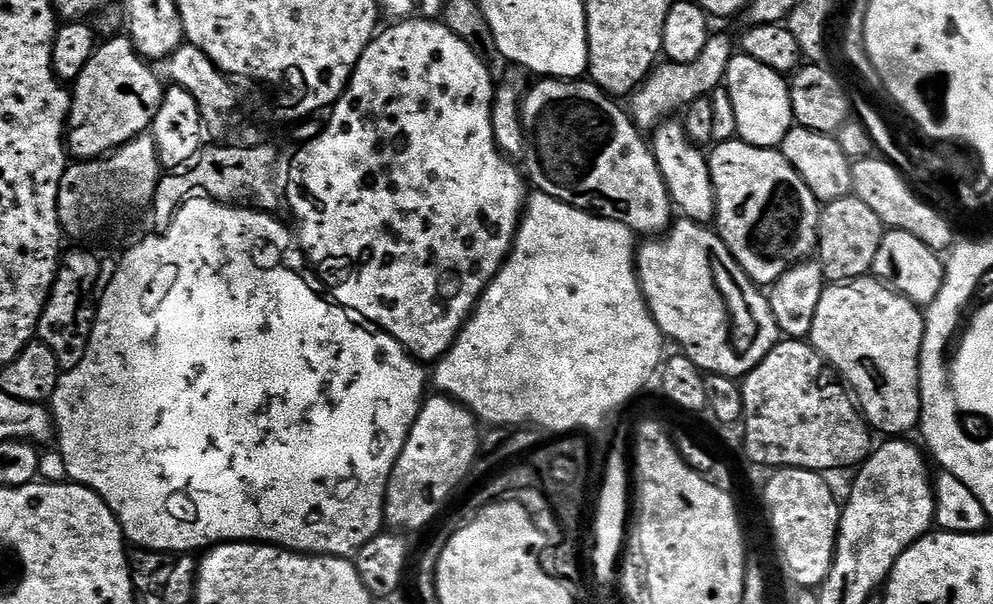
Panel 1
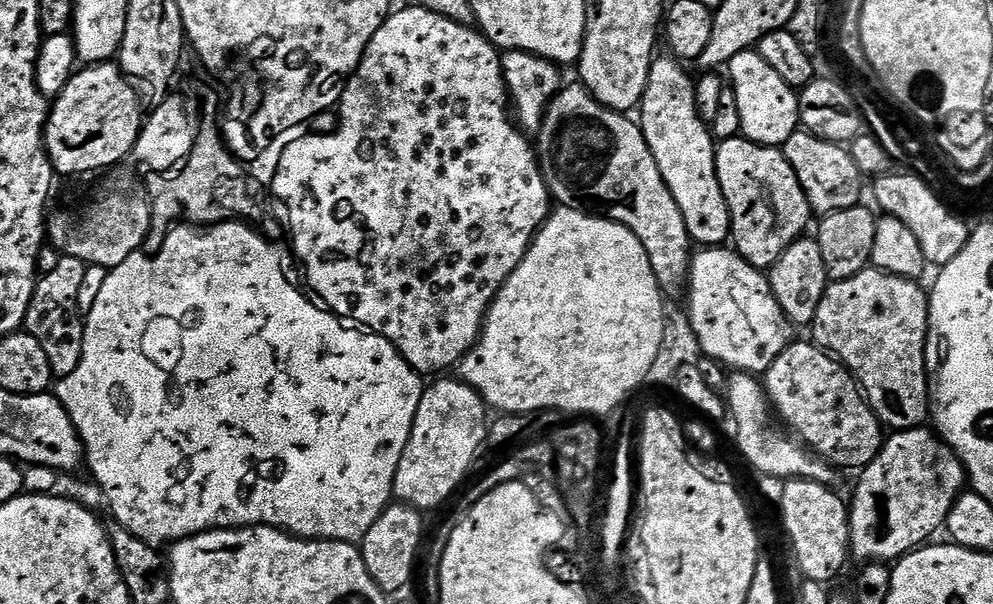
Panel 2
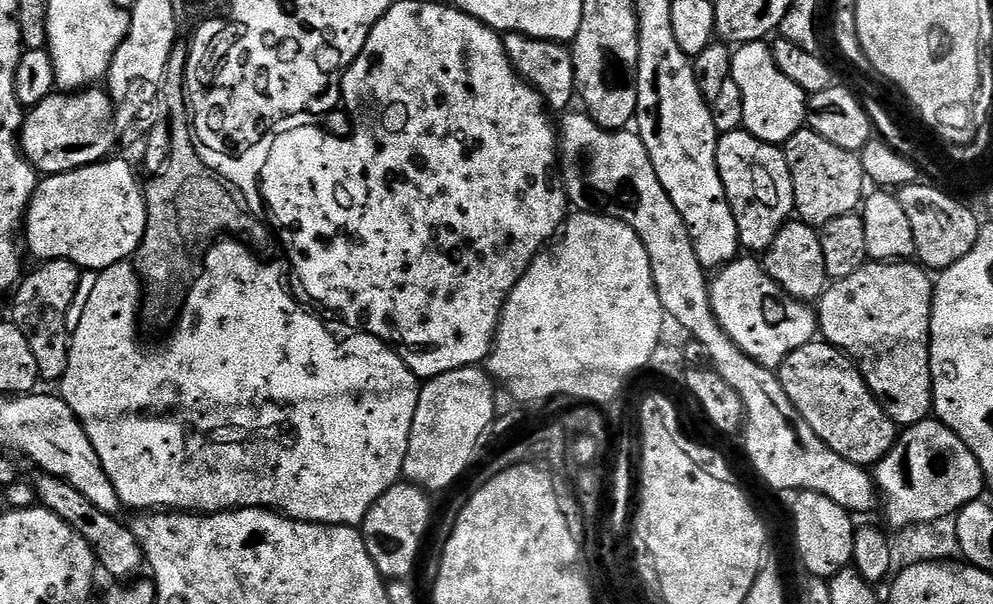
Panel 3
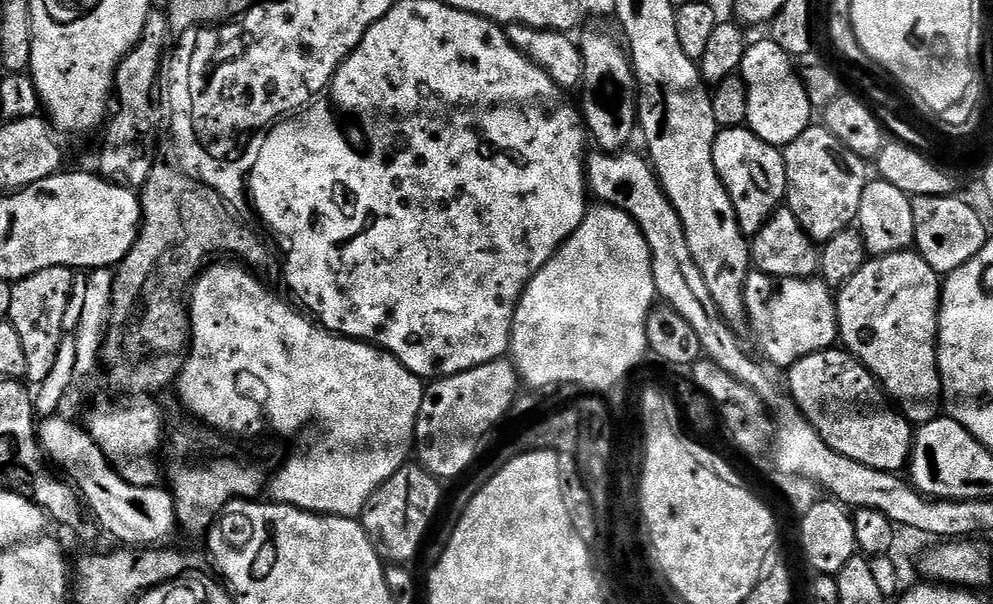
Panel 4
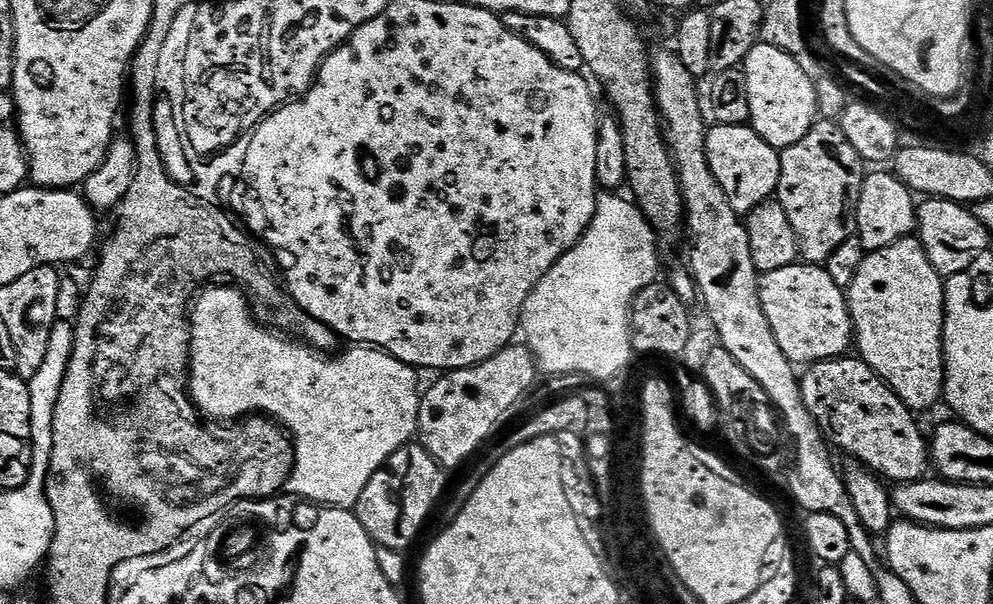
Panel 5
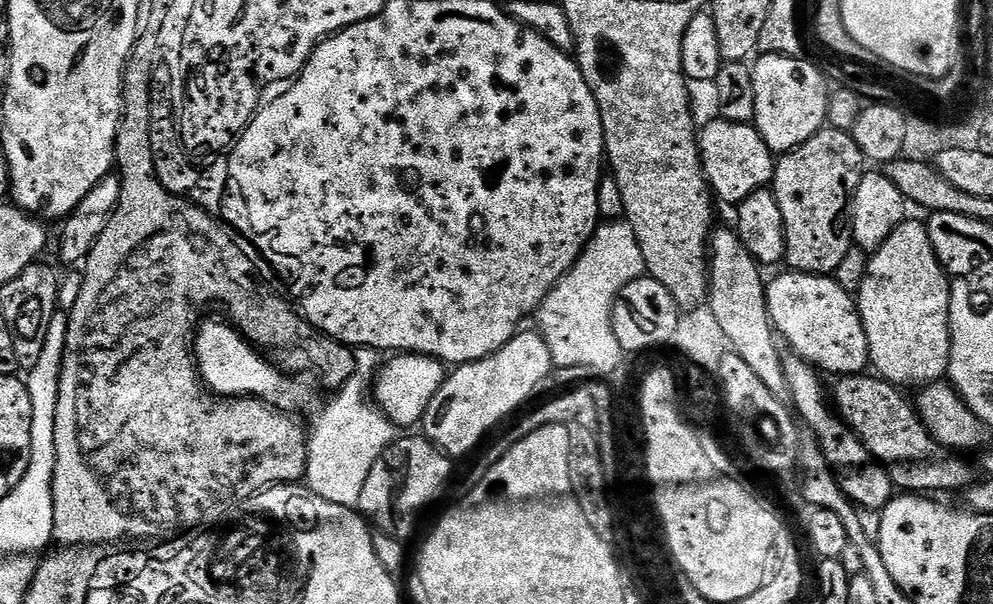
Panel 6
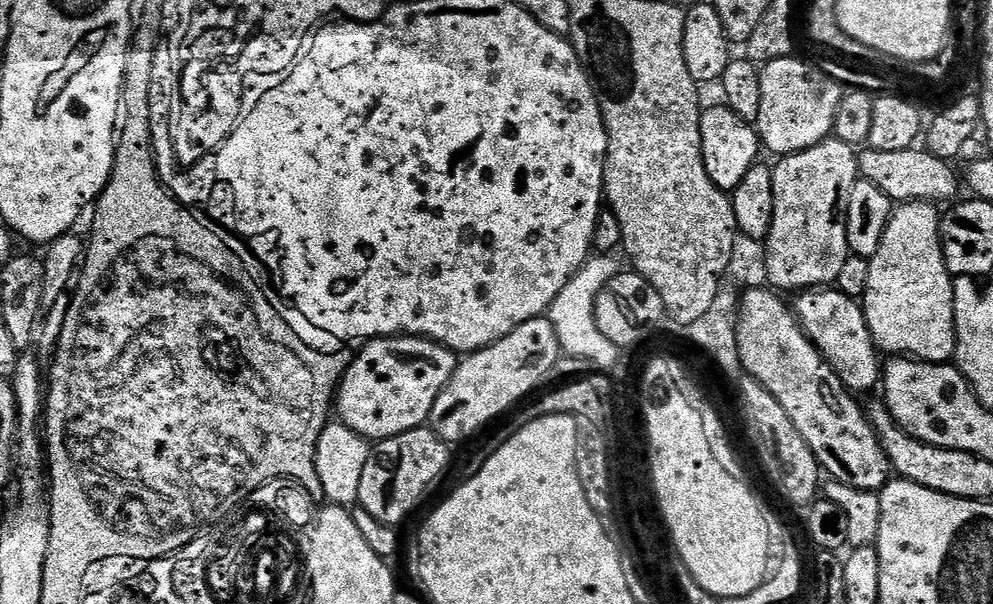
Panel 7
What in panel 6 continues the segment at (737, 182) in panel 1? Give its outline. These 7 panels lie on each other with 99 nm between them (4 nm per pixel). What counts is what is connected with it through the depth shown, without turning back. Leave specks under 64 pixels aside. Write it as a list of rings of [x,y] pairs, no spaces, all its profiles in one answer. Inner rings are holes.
[[[713,118],[705,128],[703,125],[699,129],[698,143],[704,177],[708,179],[708,187],[717,201],[725,200],[729,206],[735,206],[759,188],[771,185],[772,173],[776,170],[774,153],[752,124]]]

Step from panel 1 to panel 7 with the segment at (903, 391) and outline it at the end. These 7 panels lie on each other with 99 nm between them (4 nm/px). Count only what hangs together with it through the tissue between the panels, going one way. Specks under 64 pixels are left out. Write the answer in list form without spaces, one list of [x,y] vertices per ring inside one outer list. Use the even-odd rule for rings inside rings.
[[[911,200],[908,204],[901,204],[893,207],[892,216],[888,220],[886,230],[882,234],[882,242],[878,250],[869,259],[870,282],[866,286],[866,294],[862,298],[864,317],[872,331],[872,341],[876,343],[877,349],[889,357],[906,356],[914,360],[922,360],[926,364],[947,364],[956,355],[956,315],[954,314],[954,277],[949,272],[944,261],[944,251],[940,241],[940,218],[941,209],[935,203],[927,200]]]

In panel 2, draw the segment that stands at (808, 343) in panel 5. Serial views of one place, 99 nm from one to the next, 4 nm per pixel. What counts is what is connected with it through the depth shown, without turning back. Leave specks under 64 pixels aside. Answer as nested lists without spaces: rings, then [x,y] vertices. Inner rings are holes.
[[[704,246],[688,265],[688,306],[690,326],[700,343],[701,353],[725,369],[763,374],[793,343],[794,325],[778,306],[772,283],[761,269],[740,257],[728,246]]]

